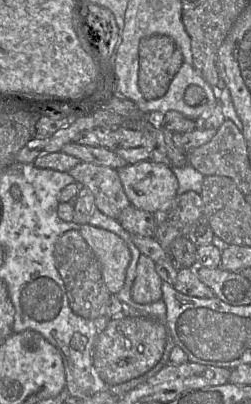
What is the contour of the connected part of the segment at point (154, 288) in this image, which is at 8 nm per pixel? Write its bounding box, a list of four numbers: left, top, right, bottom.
[131,254,162,304]

